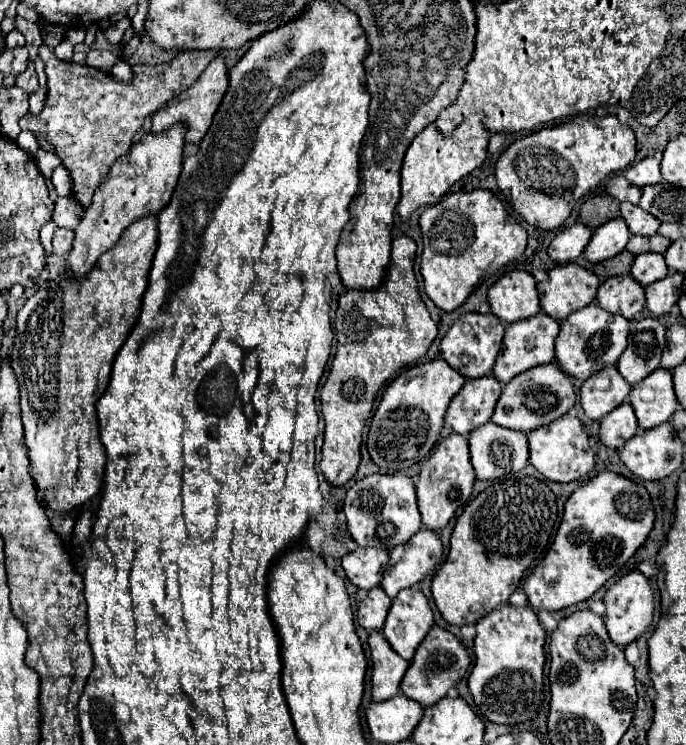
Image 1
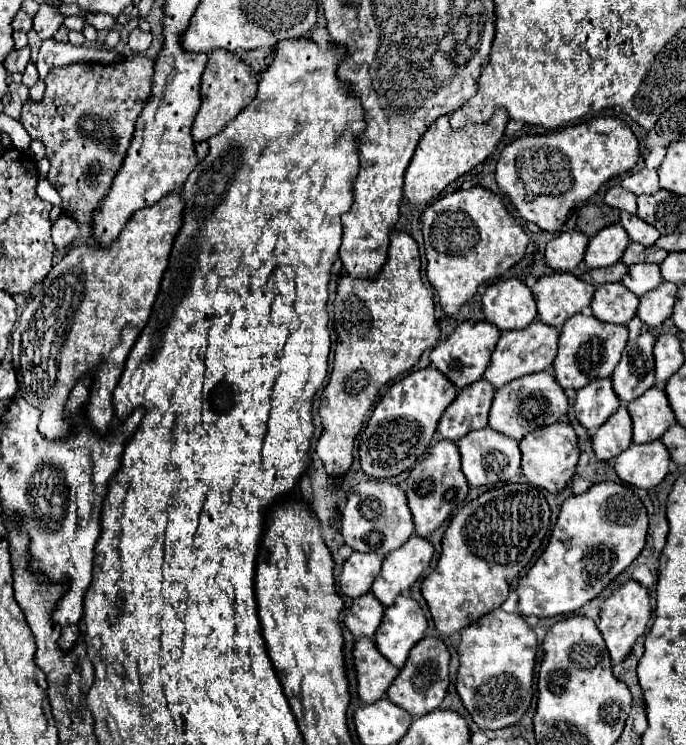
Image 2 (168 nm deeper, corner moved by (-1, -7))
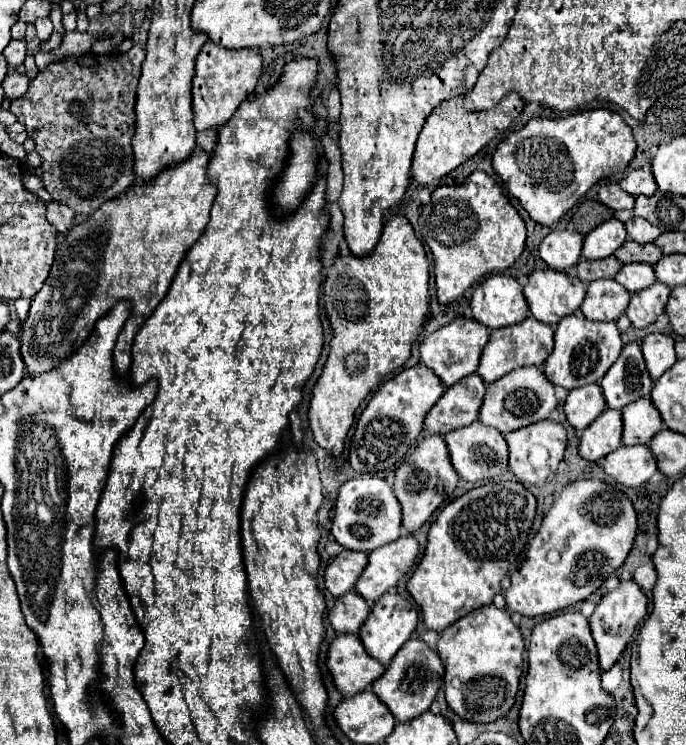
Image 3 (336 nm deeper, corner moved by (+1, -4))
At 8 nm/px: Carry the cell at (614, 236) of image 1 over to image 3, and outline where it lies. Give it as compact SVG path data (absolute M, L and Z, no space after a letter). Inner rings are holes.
M611 218L603 224L599 224L595 230L591 230L585 236L583 242L583 258L585 260L603 260L613 256L613 252L617 248L623 246L623 242L627 240L627 232L623 222L619 222L617 218Z

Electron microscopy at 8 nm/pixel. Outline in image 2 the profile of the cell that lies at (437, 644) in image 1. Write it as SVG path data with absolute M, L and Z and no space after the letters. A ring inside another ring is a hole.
M423 637L409 653L405 667L399 671L391 687L387 689L387 697L397 703L397 707L405 709L413 719L435 711L449 687L449 651L443 639L439 637Z

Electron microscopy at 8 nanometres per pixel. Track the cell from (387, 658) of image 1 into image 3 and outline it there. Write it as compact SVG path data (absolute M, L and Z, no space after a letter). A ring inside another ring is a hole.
M339 634L331 642L327 666L345 698L367 690L385 672L385 666L367 654L357 634Z

